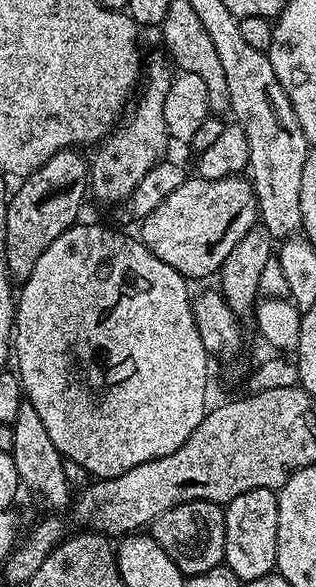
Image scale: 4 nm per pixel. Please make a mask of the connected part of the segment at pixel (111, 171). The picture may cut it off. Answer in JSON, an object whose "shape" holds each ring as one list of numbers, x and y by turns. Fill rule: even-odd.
{"shape":[[163,53,160,54,154,55,149,62,147,59,142,85,131,107,132,115,130,110,118,128,113,129,112,133,95,147,96,155,91,155,87,185,90,187,91,197,93,194,100,202,123,203,125,198,131,196,142,176,146,176,146,172,150,172,150,168,154,168,154,164,167,155,164,153,167,152,168,146,170,147,170,139,166,132,166,119,162,117,162,107,172,83,174,70,169,59]]}

